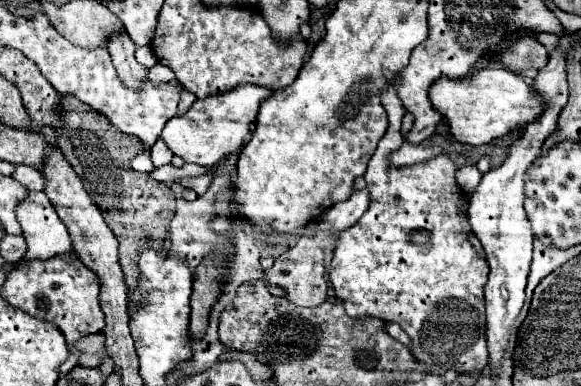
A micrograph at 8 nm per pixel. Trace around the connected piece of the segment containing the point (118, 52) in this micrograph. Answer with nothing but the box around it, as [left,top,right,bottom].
[106,33,148,89]

